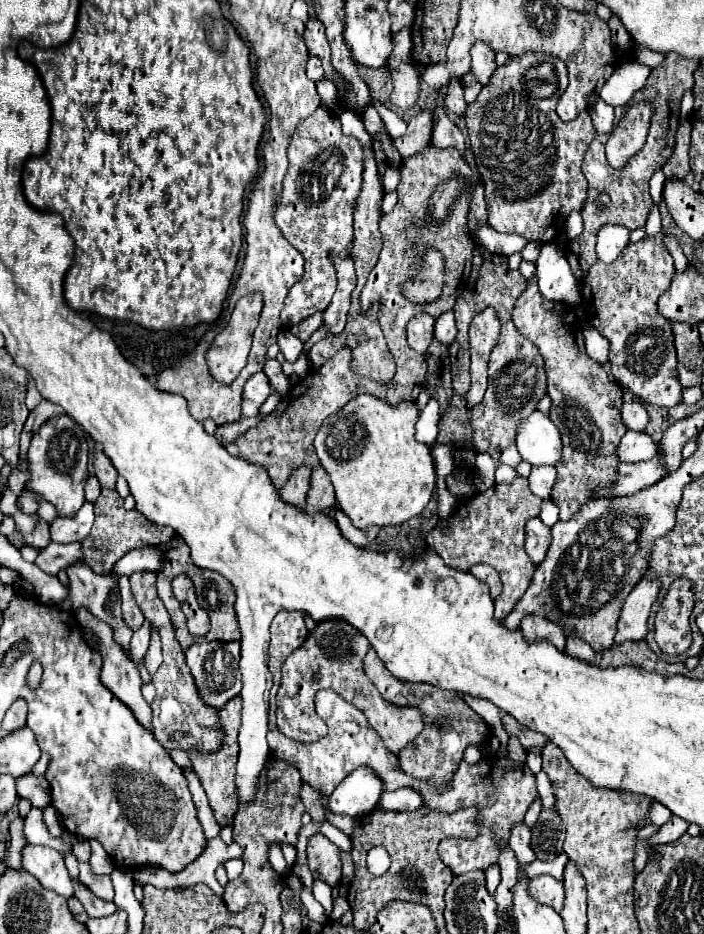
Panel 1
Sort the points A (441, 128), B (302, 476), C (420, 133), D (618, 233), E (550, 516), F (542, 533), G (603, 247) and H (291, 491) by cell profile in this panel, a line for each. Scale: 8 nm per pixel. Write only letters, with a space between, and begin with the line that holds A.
A
B H
C
D G
E
F

